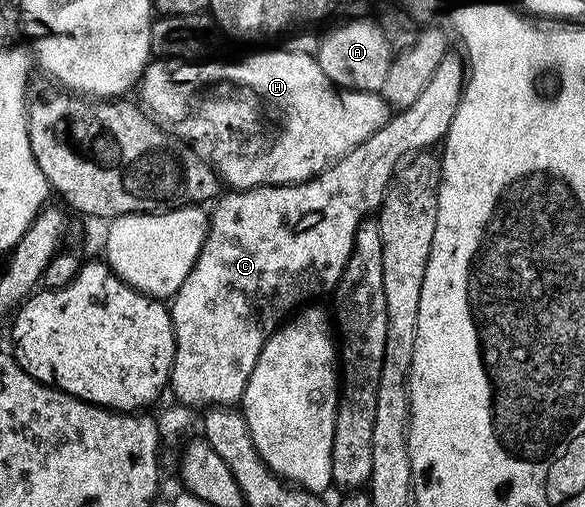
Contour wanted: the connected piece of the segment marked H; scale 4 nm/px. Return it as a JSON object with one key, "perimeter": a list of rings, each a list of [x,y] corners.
{"perimeter":[[[282,49],[282,51],[253,51],[250,55],[239,56],[238,59],[217,58],[213,57],[208,61],[174,61],[169,57],[154,58],[145,66],[145,71],[141,75],[139,85],[144,87],[145,91],[139,95],[139,103],[154,120],[162,119],[165,123],[184,123],[185,125],[190,122],[192,117],[189,99],[193,99],[193,96],[197,95],[197,91],[201,91],[201,83],[213,83],[213,79],[221,79],[221,83],[217,83],[217,87],[225,87],[225,83],[229,83],[229,87],[237,87],[237,91],[241,91],[241,95],[237,95],[237,103],[241,103],[241,111],[253,111],[253,123],[257,123],[257,127],[261,127],[261,131],[265,131],[265,135],[253,135],[253,139],[257,139],[257,143],[269,143],[269,147],[229,147],[229,151],[209,151],[209,155],[213,155],[211,166],[217,172],[220,182],[224,186],[226,183],[226,188],[234,191],[246,191],[252,187],[288,187],[290,183],[306,183],[307,180],[315,178],[321,172],[333,166],[338,159],[343,158],[347,153],[351,153],[351,149],[363,145],[363,141],[367,141],[367,137],[371,137],[371,133],[383,129],[383,125],[388,123],[391,118],[391,108],[380,93],[376,91],[354,91],[338,87],[337,84],[329,80],[327,73],[323,73],[323,69],[317,64],[316,58],[308,51],[290,51],[288,49]]]}

